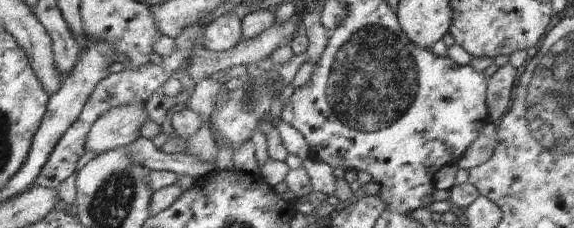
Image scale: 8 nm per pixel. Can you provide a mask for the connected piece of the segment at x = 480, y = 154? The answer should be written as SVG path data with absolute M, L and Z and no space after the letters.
M488 123L480 133L480 137L467 149L467 152L461 156L460 161L456 163L462 169L475 168L486 163L494 154L499 142L497 124Z

